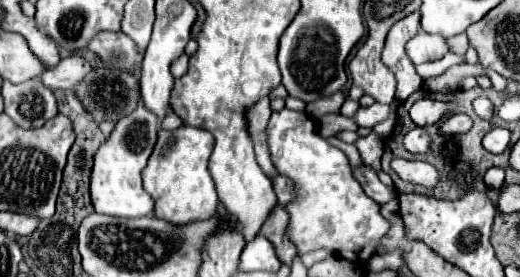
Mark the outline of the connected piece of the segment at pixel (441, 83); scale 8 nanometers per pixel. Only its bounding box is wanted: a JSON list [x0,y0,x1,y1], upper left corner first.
[425,64,483,92]

